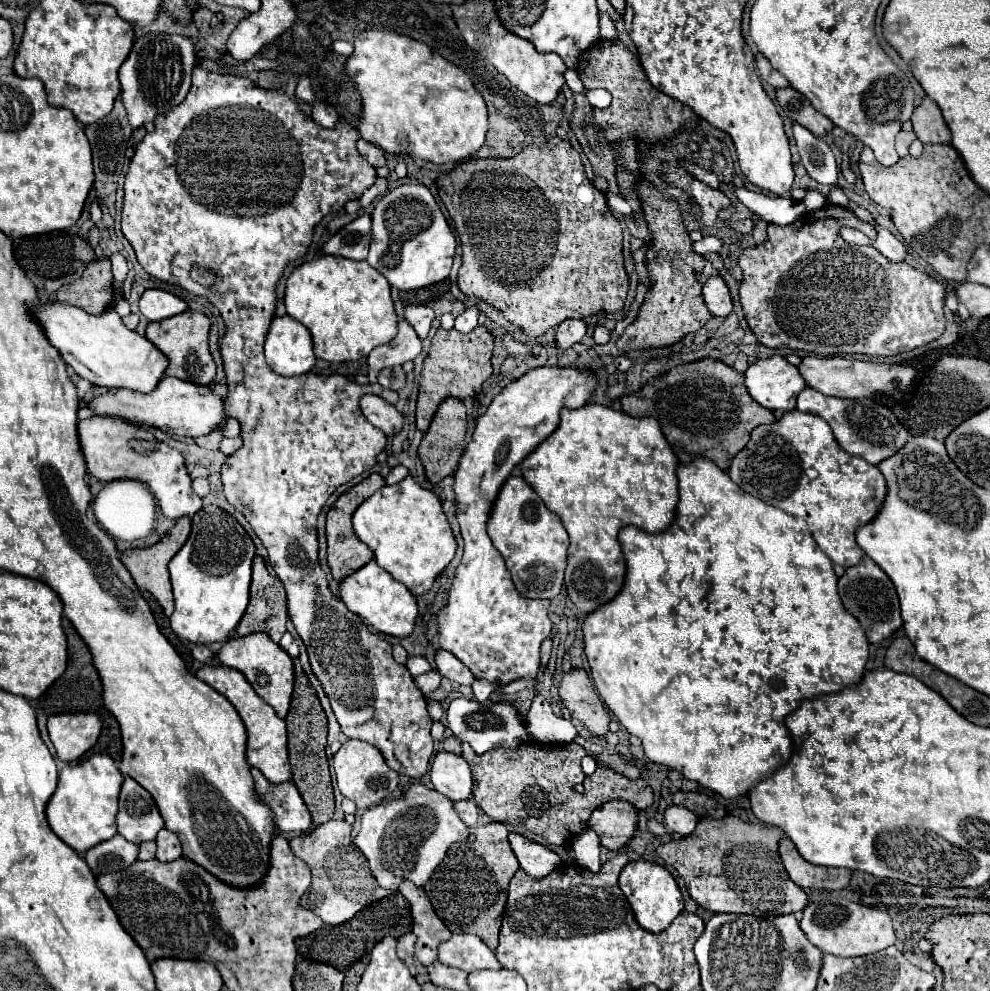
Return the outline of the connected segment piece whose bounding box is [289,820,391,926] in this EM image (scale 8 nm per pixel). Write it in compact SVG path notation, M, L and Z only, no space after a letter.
M329 820L309 834L295 836L289 842L295 856L299 856L311 868L311 888L305 894L303 906L313 910L325 924L337 926L351 920L367 904L389 896L389 890L383 890L373 878L367 858L351 842L351 824L345 820Z

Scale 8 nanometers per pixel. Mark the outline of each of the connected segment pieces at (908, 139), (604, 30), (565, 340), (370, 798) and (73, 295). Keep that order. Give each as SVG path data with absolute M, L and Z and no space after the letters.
M901 130L896 136L895 148L899 157L903 158L909 154L909 146L916 139L916 134Z
M599 12L599 18L601 18L601 36L607 38L607 40L613 40L617 36L617 30L615 30L613 20L609 18L607 12Z
M565 320L557 328L555 342L561 346L561 350L565 350L575 342L581 342L585 334L587 334L587 324L583 320Z
M347 740L339 748L339 752L333 756L333 768L335 768L337 788L345 798L353 800L359 810L365 810L383 802L387 796L391 796L391 792L399 784L399 774L385 764L381 752L375 746L359 740Z
M99 258L91 262L83 276L73 284L63 286L57 298L83 308L89 314L101 314L111 306L113 298L113 272L109 258Z

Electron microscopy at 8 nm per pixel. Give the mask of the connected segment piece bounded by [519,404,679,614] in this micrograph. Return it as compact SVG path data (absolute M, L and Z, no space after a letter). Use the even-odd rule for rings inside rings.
M601 404L563 408L557 430L519 464L523 480L537 492L545 506L561 518L561 524L569 534L571 544L567 550L565 588L571 602L581 612L593 612L621 590L625 560L617 542L617 532L625 524L639 526L645 532L661 532L671 524L679 500L675 468L677 458L655 420L633 418Z

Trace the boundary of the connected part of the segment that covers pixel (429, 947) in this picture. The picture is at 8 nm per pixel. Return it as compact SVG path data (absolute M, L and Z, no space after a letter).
M405 880L399 886L399 892L411 904L413 934L417 936L415 956L427 968L427 966L437 962L437 948L439 948L441 942L447 942L451 938L451 932L439 920L439 916L433 912L433 906L431 906L431 902L429 902L423 888L419 888L419 886Z

